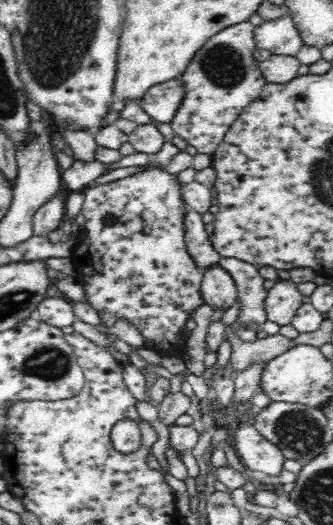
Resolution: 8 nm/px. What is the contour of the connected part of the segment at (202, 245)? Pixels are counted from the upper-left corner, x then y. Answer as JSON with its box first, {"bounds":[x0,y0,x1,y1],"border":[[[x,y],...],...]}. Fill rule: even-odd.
{"bounds":[184,211,221,271],"border":[[[195,211],[190,212],[184,226],[184,229],[186,229],[186,247],[188,247],[188,251],[191,252],[191,256],[199,267],[205,271],[206,268],[218,264],[221,255],[210,242],[211,235],[206,232],[202,216]]]}

